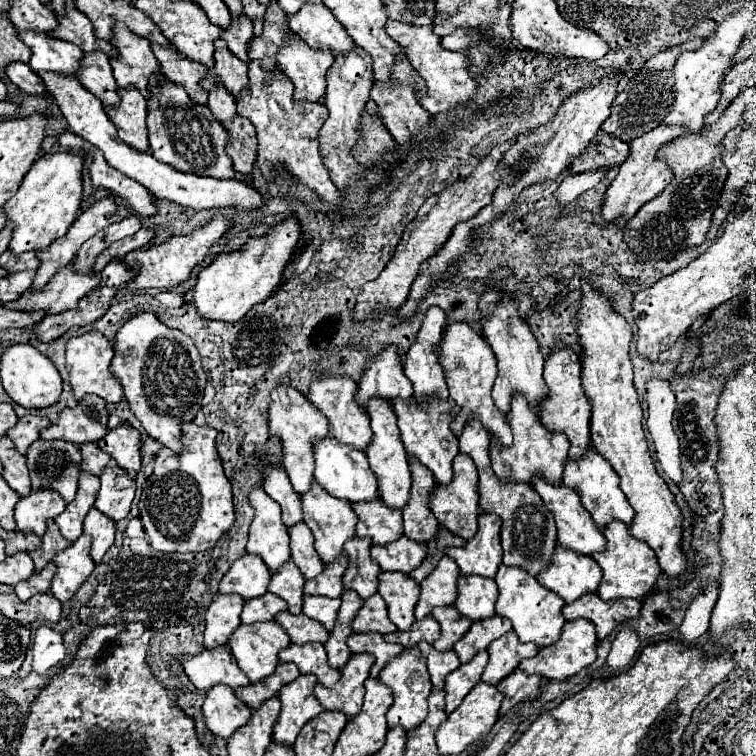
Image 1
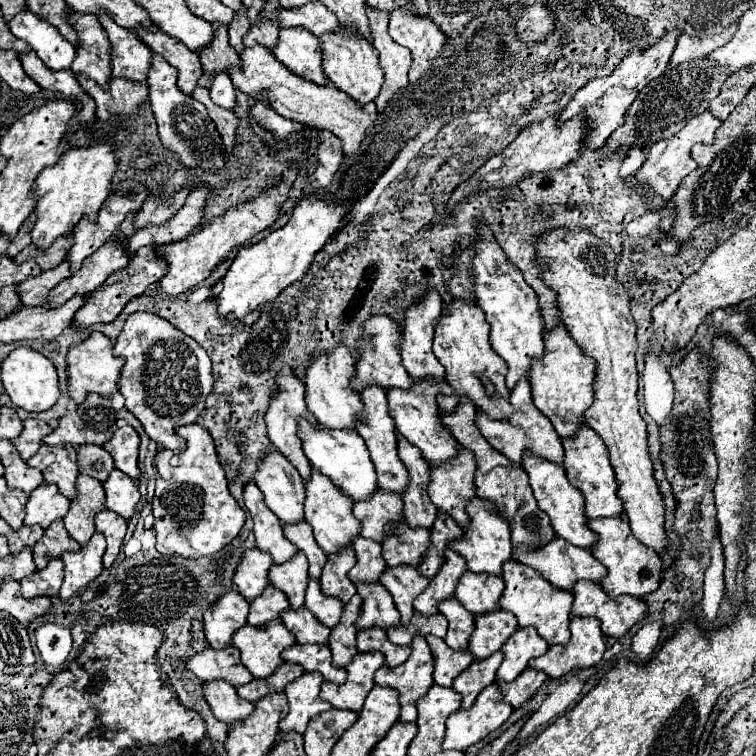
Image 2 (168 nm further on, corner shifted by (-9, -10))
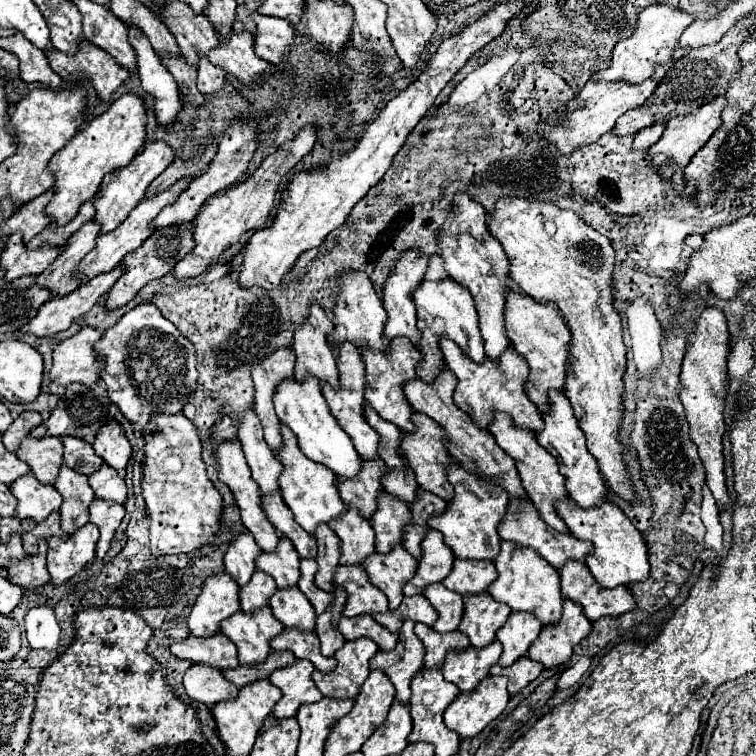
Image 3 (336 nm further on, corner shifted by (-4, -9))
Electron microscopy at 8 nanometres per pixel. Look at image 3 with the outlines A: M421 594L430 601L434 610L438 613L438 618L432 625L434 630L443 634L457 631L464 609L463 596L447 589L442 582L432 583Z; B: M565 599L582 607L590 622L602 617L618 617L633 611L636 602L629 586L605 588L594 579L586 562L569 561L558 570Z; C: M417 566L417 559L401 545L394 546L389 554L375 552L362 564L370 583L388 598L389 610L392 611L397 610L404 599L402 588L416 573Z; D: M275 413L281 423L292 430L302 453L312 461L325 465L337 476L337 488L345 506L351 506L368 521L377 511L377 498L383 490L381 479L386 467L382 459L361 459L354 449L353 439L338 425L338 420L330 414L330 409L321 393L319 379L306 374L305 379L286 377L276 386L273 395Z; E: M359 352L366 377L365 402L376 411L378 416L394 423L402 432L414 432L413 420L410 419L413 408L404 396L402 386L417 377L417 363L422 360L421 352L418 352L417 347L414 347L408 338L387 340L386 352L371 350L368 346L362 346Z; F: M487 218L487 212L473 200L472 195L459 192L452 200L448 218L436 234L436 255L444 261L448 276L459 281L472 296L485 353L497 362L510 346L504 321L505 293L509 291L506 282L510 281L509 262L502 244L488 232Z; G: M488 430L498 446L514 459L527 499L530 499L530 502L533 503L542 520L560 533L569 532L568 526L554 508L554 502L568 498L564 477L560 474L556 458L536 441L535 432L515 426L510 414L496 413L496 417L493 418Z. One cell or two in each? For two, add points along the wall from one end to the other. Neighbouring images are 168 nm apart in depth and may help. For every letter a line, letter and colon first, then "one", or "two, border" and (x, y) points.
A: one
B: one
C: one
D: two, border (361, 459), (360, 469), (356, 474), (352, 477), (337, 478)
E: one
F: one
G: one

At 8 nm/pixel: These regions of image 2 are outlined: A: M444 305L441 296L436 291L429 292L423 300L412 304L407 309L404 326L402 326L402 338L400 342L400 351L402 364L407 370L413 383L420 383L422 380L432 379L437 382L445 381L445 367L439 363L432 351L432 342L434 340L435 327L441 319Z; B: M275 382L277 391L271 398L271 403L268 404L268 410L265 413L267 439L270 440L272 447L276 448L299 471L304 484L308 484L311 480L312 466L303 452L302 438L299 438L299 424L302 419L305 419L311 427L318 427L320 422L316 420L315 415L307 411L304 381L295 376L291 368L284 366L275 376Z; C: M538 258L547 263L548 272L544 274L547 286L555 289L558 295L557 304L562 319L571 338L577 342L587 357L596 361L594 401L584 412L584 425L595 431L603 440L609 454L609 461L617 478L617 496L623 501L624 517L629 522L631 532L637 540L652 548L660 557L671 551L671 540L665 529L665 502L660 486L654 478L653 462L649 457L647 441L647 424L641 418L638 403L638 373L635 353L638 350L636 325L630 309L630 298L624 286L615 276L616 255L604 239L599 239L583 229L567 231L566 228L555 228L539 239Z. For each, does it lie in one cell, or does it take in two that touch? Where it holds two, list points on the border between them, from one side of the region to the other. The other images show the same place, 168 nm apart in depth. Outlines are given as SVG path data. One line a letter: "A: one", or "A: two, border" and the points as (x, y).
A: one
B: one
C: one

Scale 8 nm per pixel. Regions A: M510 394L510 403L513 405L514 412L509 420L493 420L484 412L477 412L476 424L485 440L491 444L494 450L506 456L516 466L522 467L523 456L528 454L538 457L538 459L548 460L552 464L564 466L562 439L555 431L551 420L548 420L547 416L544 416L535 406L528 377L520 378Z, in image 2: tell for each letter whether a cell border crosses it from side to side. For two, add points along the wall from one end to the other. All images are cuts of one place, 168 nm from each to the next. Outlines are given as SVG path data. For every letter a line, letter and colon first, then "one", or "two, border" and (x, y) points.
A: one

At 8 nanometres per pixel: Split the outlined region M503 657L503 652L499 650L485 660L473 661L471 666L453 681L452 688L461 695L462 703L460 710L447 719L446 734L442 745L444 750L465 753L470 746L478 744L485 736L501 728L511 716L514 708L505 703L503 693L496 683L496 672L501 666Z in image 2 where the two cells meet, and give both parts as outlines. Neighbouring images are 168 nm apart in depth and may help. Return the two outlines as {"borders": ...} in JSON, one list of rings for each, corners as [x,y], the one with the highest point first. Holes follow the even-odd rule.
{"borders":[[[[499,650],[485,660],[473,661],[467,670],[455,678],[452,688],[462,697],[461,708],[471,709],[479,693],[490,684],[496,683],[496,672],[503,657],[503,652]]],[[[497,683],[490,684],[479,693],[471,709],[460,708],[449,716],[443,749],[465,753],[470,746],[501,728],[513,711],[505,703]]]]}

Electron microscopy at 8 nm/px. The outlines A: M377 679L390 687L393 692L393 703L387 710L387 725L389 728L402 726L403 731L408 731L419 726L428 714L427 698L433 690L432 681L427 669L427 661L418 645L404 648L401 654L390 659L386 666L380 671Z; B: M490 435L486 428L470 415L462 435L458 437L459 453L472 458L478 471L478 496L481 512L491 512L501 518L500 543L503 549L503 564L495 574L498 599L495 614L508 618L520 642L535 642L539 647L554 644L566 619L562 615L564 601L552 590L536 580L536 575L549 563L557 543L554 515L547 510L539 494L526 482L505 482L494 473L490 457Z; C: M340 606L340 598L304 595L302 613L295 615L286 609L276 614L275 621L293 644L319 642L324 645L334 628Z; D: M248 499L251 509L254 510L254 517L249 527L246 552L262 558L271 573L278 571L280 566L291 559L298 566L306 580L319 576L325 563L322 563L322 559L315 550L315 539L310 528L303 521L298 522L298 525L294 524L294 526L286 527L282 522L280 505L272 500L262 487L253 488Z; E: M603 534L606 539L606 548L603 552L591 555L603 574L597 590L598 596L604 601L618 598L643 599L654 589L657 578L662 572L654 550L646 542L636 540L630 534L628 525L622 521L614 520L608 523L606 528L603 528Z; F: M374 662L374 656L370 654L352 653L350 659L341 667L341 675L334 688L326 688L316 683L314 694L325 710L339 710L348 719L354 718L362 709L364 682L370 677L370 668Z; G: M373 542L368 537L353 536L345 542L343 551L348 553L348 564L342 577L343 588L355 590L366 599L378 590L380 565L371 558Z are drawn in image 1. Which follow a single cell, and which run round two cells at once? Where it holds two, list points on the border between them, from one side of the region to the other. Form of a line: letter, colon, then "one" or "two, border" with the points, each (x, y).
A: one
B: two, border (503, 564), (508, 566), (518, 565), (534, 576)
C: two, border (302, 613), (317, 620), (328, 633)
D: two, border (288, 527), (287, 533), (291, 558)
E: one
F: one
G: one

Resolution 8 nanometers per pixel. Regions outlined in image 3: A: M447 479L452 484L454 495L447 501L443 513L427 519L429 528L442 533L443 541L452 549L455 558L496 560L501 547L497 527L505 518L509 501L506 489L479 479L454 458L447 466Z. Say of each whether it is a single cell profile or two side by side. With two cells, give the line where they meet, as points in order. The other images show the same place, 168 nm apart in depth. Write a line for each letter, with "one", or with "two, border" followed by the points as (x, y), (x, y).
A: one

